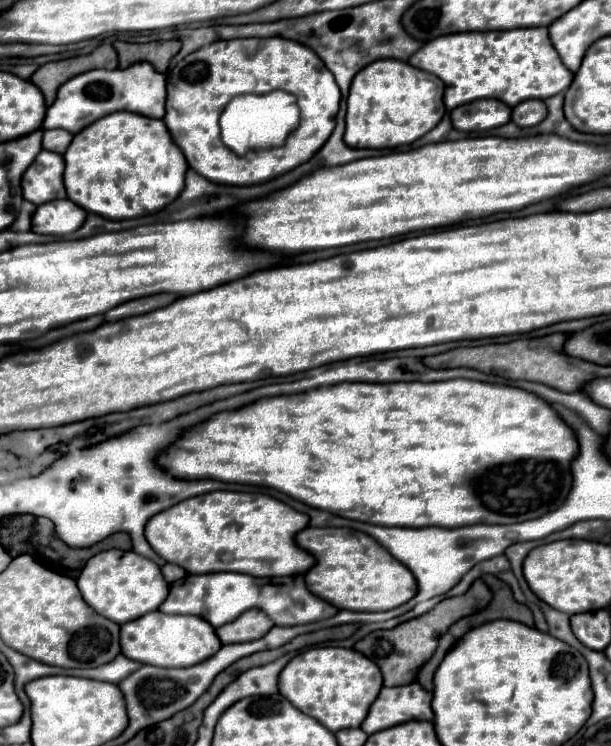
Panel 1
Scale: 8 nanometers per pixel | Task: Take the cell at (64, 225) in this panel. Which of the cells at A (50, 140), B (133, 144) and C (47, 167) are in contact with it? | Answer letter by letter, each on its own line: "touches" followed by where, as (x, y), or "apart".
A: apart
B: touches (77, 204)
C: touches (51, 200)

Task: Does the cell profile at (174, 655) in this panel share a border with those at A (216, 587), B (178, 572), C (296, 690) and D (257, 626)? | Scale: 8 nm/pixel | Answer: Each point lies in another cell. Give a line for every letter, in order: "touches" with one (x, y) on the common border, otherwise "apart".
A: touches (189, 614)
B: apart
C: apart
D: touches (218, 637)

